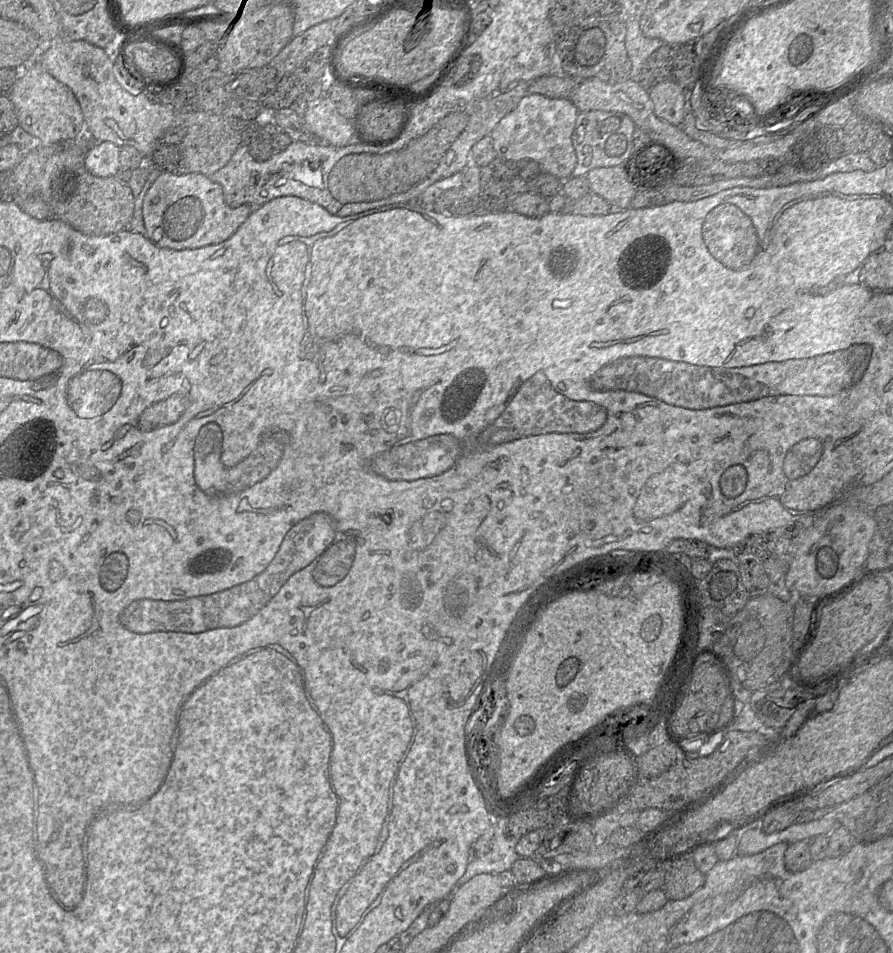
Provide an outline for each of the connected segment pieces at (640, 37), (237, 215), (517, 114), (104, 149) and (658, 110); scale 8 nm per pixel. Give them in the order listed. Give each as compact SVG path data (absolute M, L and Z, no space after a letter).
M626 17L625 46L631 61L630 80L638 81L646 59L664 44L658 38L644 36L641 31L640 20Z
M161 172L143 199L143 236L157 247L172 250L217 245L227 240L246 221L253 209L249 205L230 208L224 201L222 187L208 176Z
M527 94L511 113L500 120L490 134L497 157L514 162L533 160L539 164L543 173L565 181L572 176L577 163L572 135L578 114L579 110L570 99Z
M95 142L84 156L86 169L100 178L114 177L119 163L119 147L110 142Z
M663 81L649 89L655 114L662 120L680 126L687 112L687 96L673 81Z

